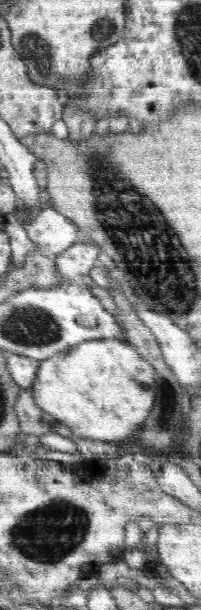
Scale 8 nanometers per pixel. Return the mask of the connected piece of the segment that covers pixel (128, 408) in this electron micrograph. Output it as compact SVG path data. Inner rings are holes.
M95 339L82 342L65 353L57 354L40 361L35 382L30 392L35 404L63 422L75 435L91 440L128 441L134 435L135 428L147 418L153 408L153 382L155 382L153 365L138 354L138 351L125 339L123 342L111 339Z

